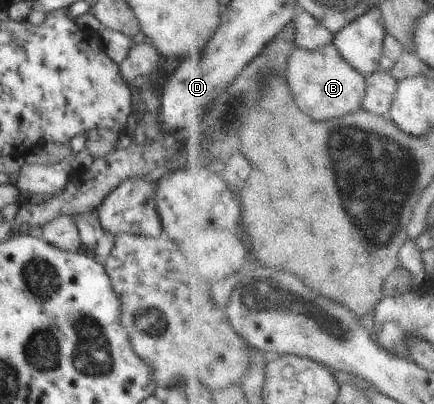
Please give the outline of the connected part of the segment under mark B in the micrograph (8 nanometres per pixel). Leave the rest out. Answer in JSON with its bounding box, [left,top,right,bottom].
[289,45,367,121]

